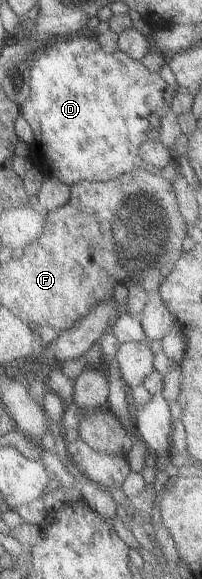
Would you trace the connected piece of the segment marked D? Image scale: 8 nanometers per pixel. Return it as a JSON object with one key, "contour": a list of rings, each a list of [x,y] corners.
{"contour":[[[87,31],[69,35],[63,39],[57,39],[53,41],[51,45],[45,45],[43,49],[37,49],[29,58],[27,64],[29,81],[26,81],[26,83],[29,89],[29,95],[27,95],[27,99],[19,105],[18,115],[21,115],[23,119],[27,121],[27,125],[29,125],[33,132],[33,141],[27,145],[27,159],[33,168],[40,171],[44,177],[51,176],[65,185],[71,185],[72,183],[83,180],[105,181],[105,179],[115,178],[133,168],[142,167],[142,161],[139,159],[139,155],[137,155],[137,150],[140,149],[141,143],[148,139],[147,134],[149,133],[150,125],[147,118],[151,113],[155,113],[159,119],[161,119],[167,111],[171,110],[171,98],[176,93],[176,91],[173,91],[156,72],[147,71],[147,69],[141,65],[140,61],[133,61],[133,59],[129,59],[127,55],[120,51],[115,50],[111,53],[105,53],[99,47],[97,41],[95,41],[95,36]]]}

